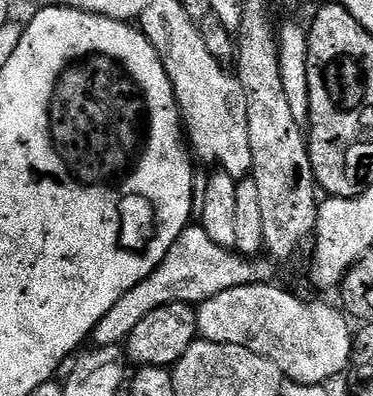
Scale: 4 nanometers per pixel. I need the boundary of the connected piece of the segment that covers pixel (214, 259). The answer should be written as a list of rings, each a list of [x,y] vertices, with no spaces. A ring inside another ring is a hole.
[[[187,226],[172,242],[172,250],[164,254],[164,262],[144,278],[100,322],[96,325],[92,333],[92,340],[97,347],[107,348],[113,344],[121,345],[130,337],[132,330],[136,330],[139,322],[144,322],[152,310],[160,306],[169,304],[193,304],[195,306],[208,298],[216,298],[216,294],[224,294],[224,290],[232,290],[236,286],[248,286],[249,284],[264,284],[275,279],[275,265],[269,259],[251,258],[243,256],[237,251],[220,246],[212,242],[201,226]]]

